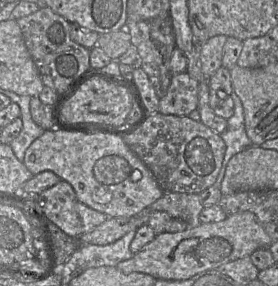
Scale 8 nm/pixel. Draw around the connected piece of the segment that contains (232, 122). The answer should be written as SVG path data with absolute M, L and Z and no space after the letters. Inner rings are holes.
M233 92L230 95L234 102L233 115L227 119L227 128L220 134L226 145L226 151L219 171L218 177L213 184L219 187L222 183L225 170L230 158L253 145L252 141L247 136L244 125L244 111L240 98Z

